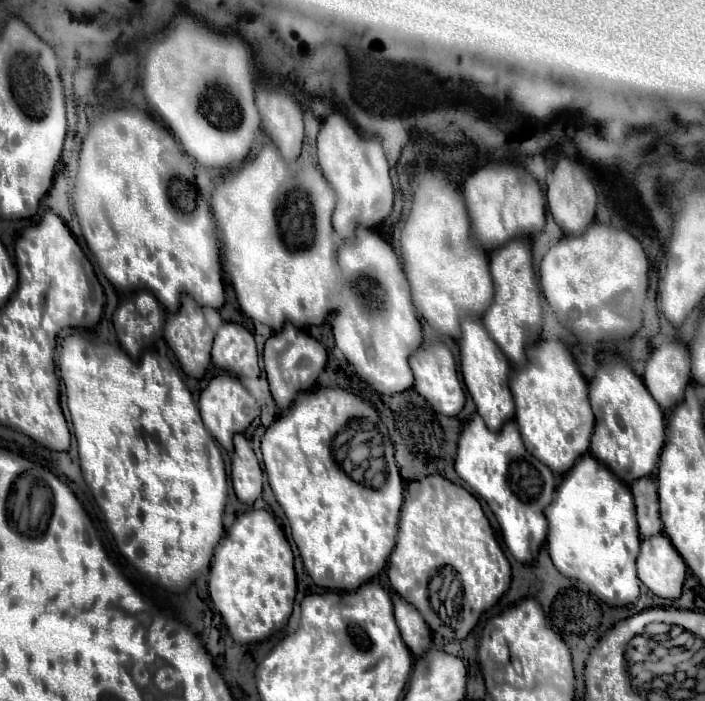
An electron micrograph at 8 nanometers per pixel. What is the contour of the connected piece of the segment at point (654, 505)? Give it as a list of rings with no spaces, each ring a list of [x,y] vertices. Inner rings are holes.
[[[654,477],[636,479],[636,483],[630,485],[634,499],[636,499],[636,513],[638,513],[638,527],[640,535],[652,537],[662,533],[660,523],[660,507],[658,507],[658,495],[656,495],[656,481]]]

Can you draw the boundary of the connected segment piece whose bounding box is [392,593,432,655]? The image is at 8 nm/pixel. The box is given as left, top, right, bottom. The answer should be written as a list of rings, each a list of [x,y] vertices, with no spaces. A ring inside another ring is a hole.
[[[392,593],[392,603],[394,603],[396,625],[400,629],[404,643],[408,645],[408,649],[414,655],[424,653],[430,647],[432,633],[430,633],[430,627],[424,623],[420,611],[416,611],[416,607],[412,607],[412,603],[408,603],[404,597],[400,597],[396,593]]]

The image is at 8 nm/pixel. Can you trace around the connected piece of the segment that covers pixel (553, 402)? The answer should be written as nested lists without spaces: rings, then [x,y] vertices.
[[[540,339],[528,351],[526,367],[510,379],[516,403],[516,423],[526,449],[554,473],[566,473],[578,457],[588,453],[594,415],[588,401],[588,385],[568,347],[558,339]]]

